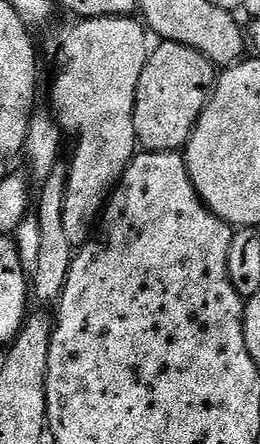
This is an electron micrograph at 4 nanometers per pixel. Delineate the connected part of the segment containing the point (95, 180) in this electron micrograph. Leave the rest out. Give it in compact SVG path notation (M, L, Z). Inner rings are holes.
M127 16L78 19L70 28L63 29L57 38L57 77L53 80L49 100L53 103L51 112L58 128L68 139L69 136L73 139L73 157L67 161L66 198L63 202L63 229L73 246L90 243L92 236L89 235L92 232L94 235L95 225L109 197L139 151L133 107L139 74L143 74L143 66L149 61L151 43L148 39L144 23Z

